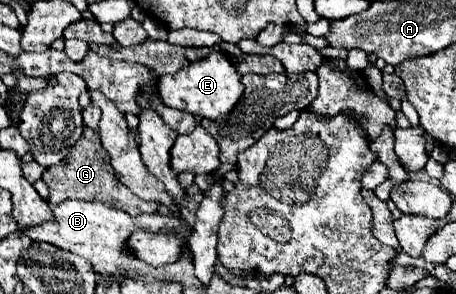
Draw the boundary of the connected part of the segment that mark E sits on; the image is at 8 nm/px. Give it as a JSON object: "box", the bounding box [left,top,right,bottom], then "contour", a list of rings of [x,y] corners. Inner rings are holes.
{"box":[158,53,244,119],"contour":[[[210,53],[202,61],[192,63],[186,69],[180,69],[176,75],[162,75],[158,81],[158,93],[168,107],[188,111],[196,117],[220,119],[228,117],[230,109],[234,109],[240,101],[244,89],[240,79],[242,75],[232,67],[232,63],[226,57],[222,57],[222,53]]]}

